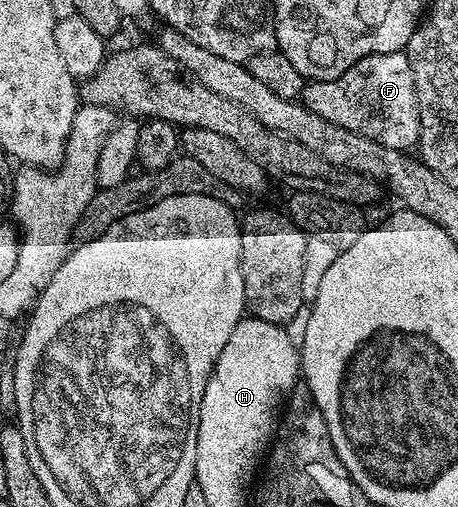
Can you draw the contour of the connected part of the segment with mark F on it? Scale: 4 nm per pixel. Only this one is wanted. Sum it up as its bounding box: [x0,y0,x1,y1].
[300,52,420,151]

